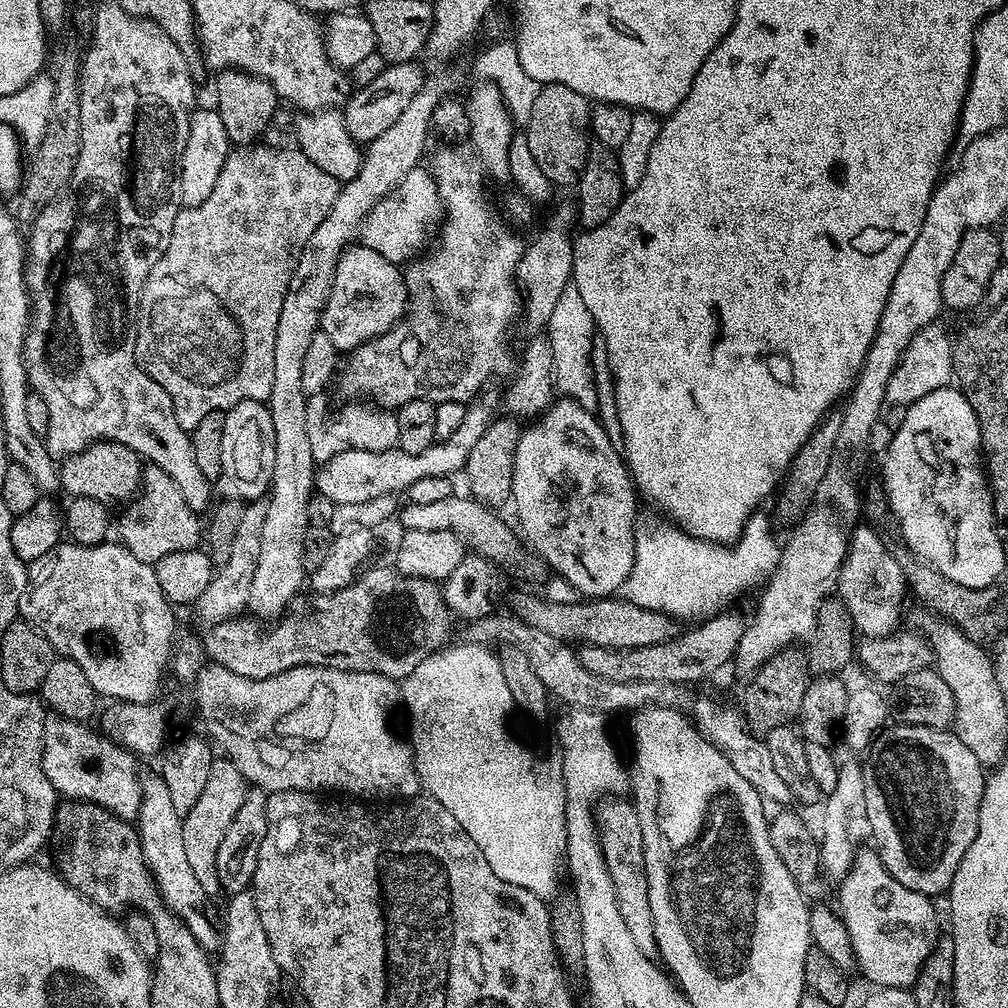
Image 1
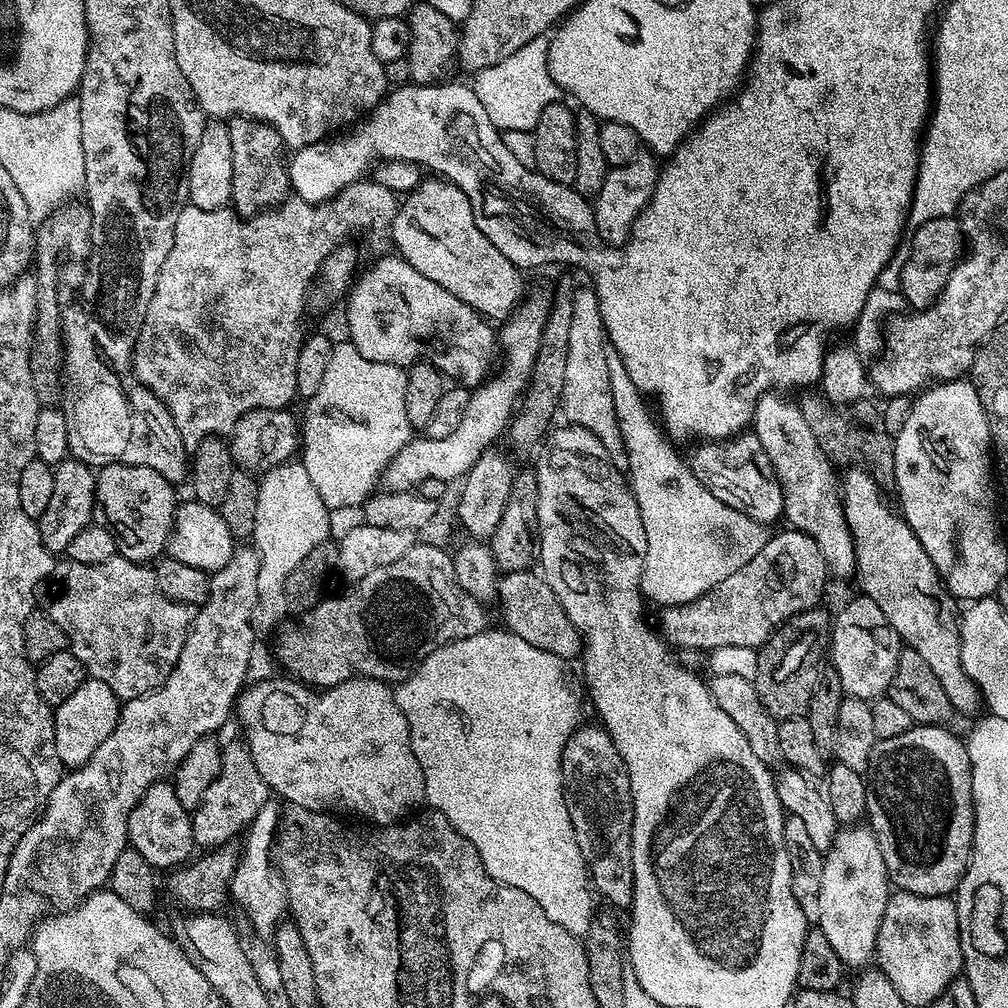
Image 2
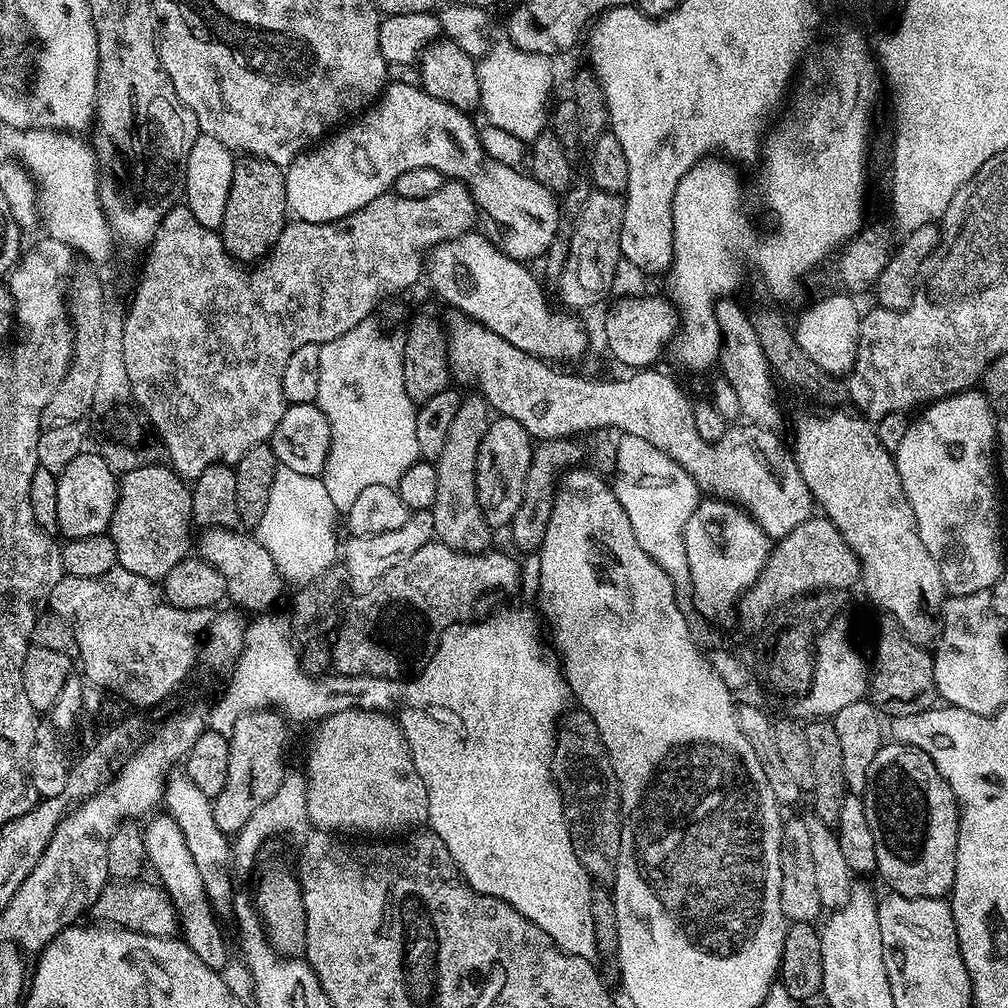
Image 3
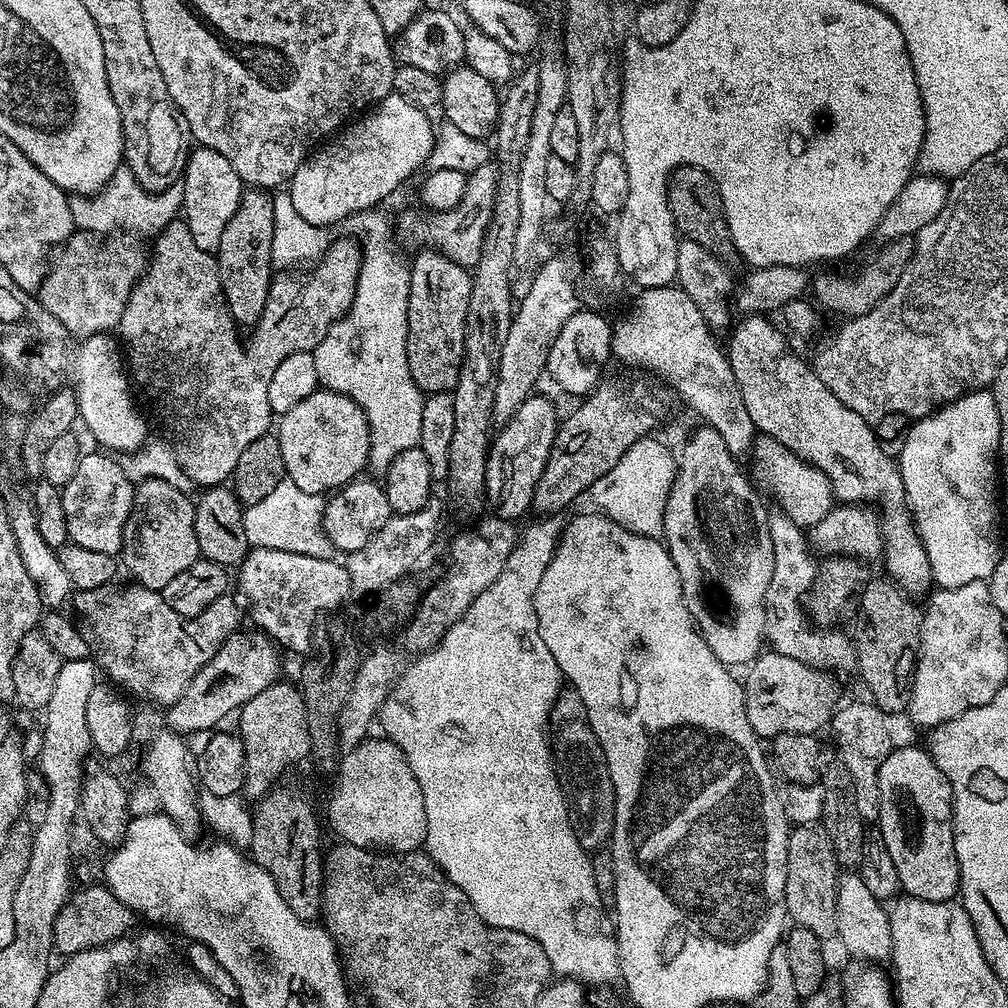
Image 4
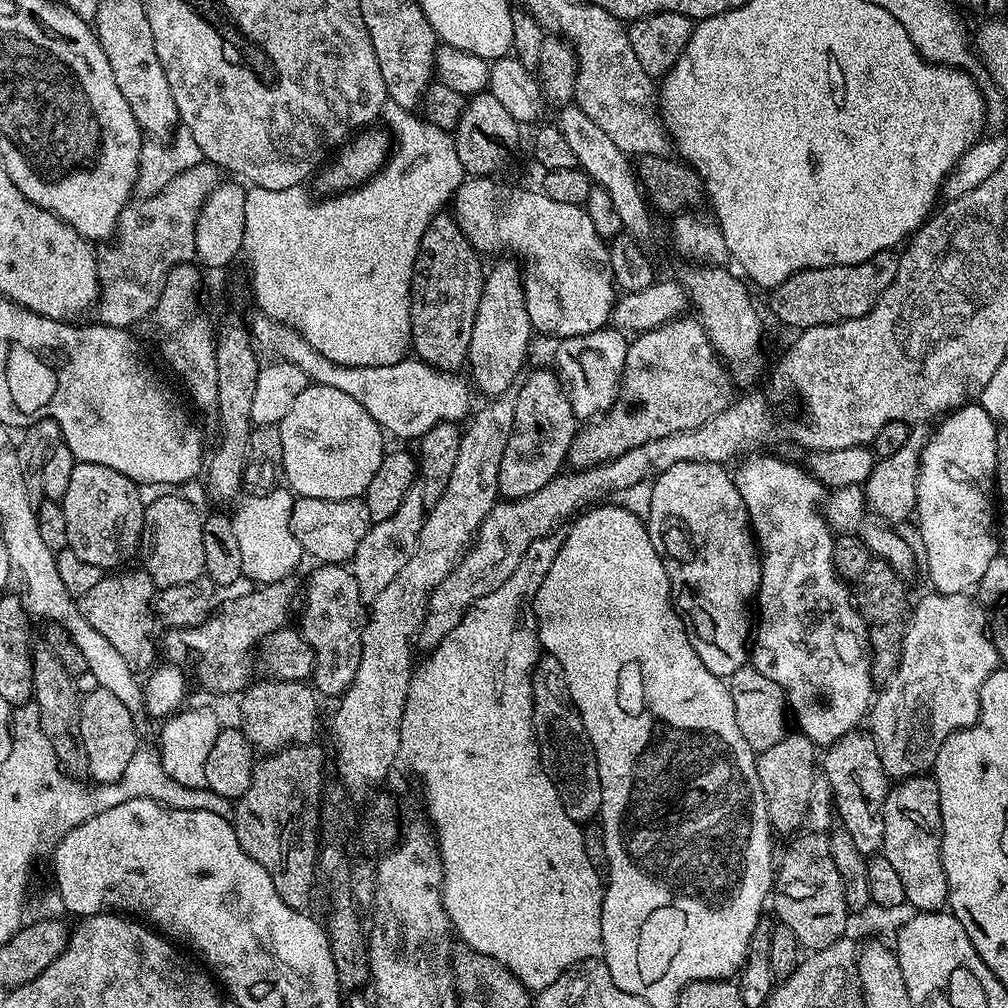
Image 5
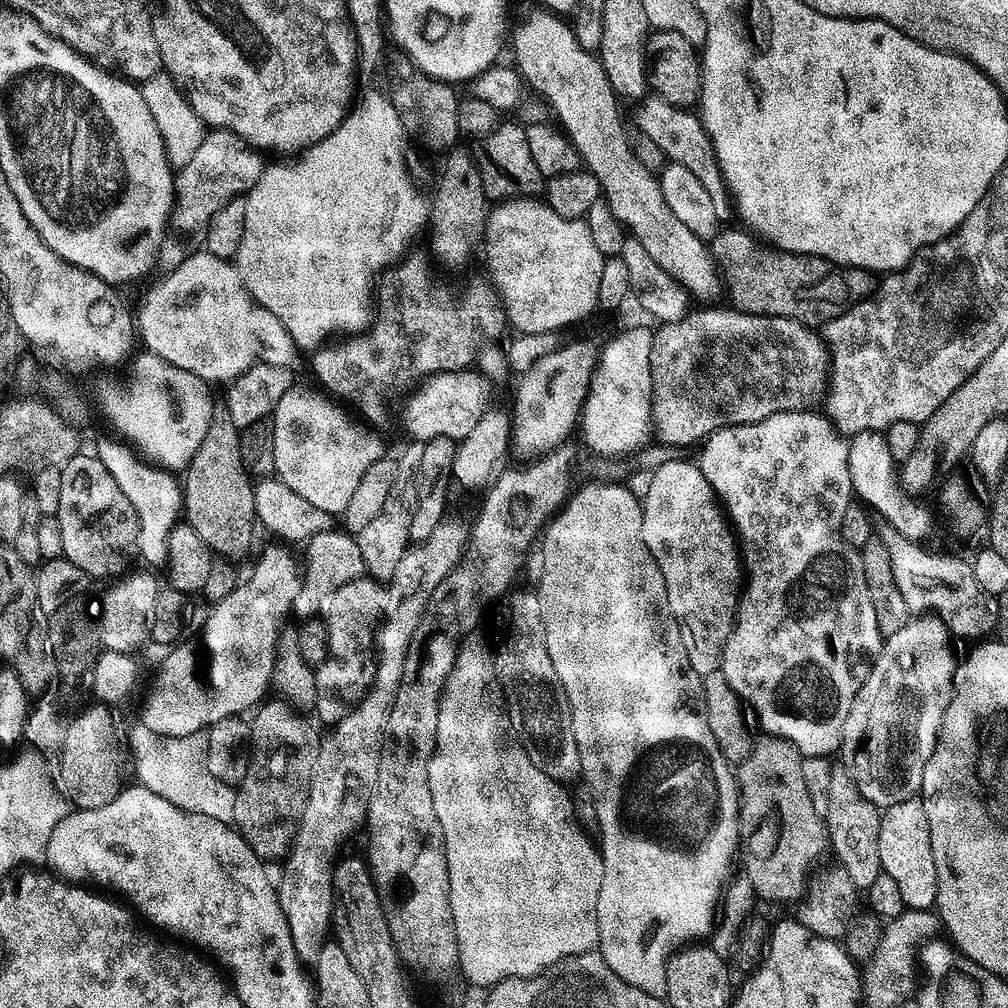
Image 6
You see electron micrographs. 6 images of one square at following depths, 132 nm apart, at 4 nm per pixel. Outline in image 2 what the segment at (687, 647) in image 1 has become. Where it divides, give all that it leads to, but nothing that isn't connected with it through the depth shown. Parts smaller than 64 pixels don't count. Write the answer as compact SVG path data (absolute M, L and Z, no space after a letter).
M510 572L499 577L498 604L504 607L507 631L530 642L537 653L557 656L569 662L575 661L575 656L577 659L582 652L580 631L570 622L566 610L558 602L554 590L550 590L550 586L544 581L543 575L533 572Z

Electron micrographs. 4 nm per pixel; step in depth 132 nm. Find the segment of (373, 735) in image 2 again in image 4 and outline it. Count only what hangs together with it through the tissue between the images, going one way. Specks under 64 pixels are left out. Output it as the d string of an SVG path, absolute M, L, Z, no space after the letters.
M370 738L364 739L340 762L342 782L338 790L331 790L328 800L328 818L339 839L346 844L369 850L390 852L415 852L426 838L426 806L422 802L422 790L418 778L410 770L406 758L395 742L390 739L383 744L375 744Z

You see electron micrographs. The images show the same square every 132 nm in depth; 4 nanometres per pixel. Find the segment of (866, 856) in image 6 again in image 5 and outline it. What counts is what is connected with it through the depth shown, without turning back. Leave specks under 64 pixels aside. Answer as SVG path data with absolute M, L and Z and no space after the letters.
M853 730L847 732L846 735L840 736L833 744L827 745L826 751L828 752L825 754L823 753L822 756L822 764L824 760L824 776L828 779L828 784L832 787L832 800L836 803L836 812L840 815L839 822L842 825L842 828L849 832L850 837L854 840L854 845L857 846L860 852L865 854L876 854L883 849L884 846L884 818L882 815L882 809L884 806L884 799L888 797L888 790L890 787L890 780L889 777L885 776L884 771L880 766L880 752L876 749L876 742L872 739L871 735L867 731L860 732L861 730Z

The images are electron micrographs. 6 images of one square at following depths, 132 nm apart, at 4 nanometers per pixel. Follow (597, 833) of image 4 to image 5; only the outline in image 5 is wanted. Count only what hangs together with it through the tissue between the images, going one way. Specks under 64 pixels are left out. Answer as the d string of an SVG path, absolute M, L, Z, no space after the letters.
M547 654L541 655L532 669L532 728L536 731L536 745L540 747L540 765L548 771L553 784L556 785L566 814L577 822L591 821L599 813L602 802L598 764L590 738L582 726L580 712L574 706L568 683L564 681L562 666L558 666L556 659Z

